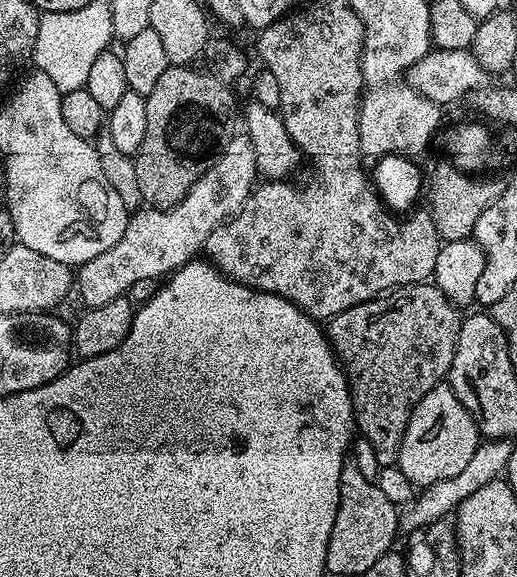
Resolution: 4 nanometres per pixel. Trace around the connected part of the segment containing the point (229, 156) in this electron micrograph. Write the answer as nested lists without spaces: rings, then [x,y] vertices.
[[[235,134],[215,163],[195,181],[178,204],[166,210],[152,206],[135,210],[124,229],[124,237],[120,237],[112,249],[104,249],[100,257],[92,257],[92,261],[77,268],[76,295],[82,298],[81,306],[89,309],[108,305],[108,301],[123,298],[136,281],[145,278],[161,280],[179,271],[205,248],[212,229],[226,222],[246,204],[259,175],[249,139],[245,134]]]

